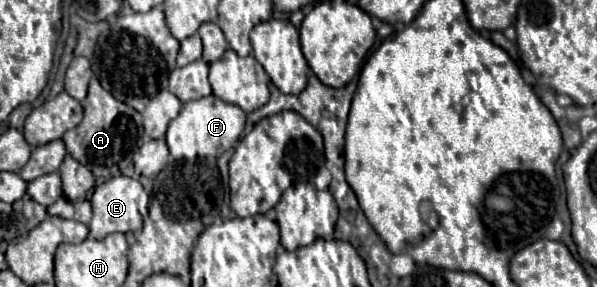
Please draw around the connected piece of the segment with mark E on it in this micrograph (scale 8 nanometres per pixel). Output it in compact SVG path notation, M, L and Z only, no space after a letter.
M117 176L103 184L99 184L93 192L91 206L93 206L93 218L89 222L89 234L97 240L103 240L105 236L113 232L137 232L143 228L141 214L137 210L137 200L143 192L143 186L139 180L129 176Z

